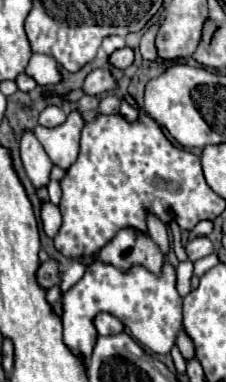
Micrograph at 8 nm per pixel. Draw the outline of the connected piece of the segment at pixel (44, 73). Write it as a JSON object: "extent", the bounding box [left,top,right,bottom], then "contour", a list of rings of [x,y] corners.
{"extent":[26,54,60,86],"contour":[[[34,54],[30,58],[30,64],[26,68],[26,74],[30,78],[34,78],[36,82],[40,82],[40,86],[52,86],[56,82],[60,82],[60,70],[54,58],[44,56],[44,54]]]}

